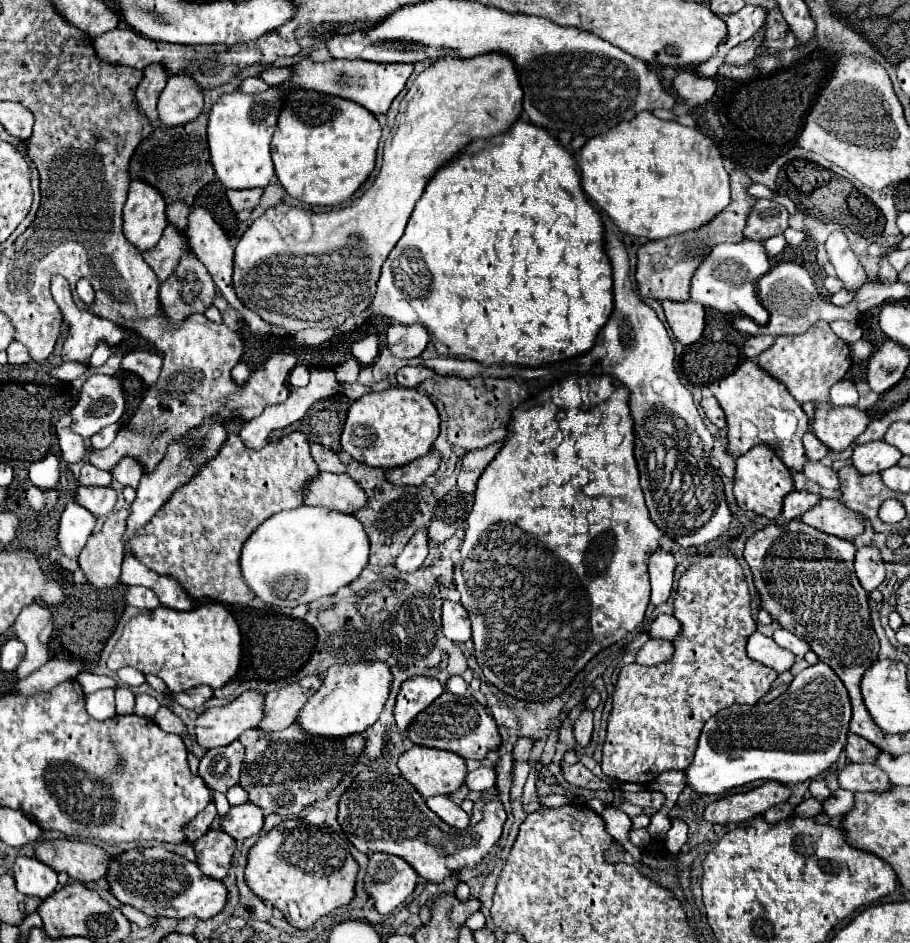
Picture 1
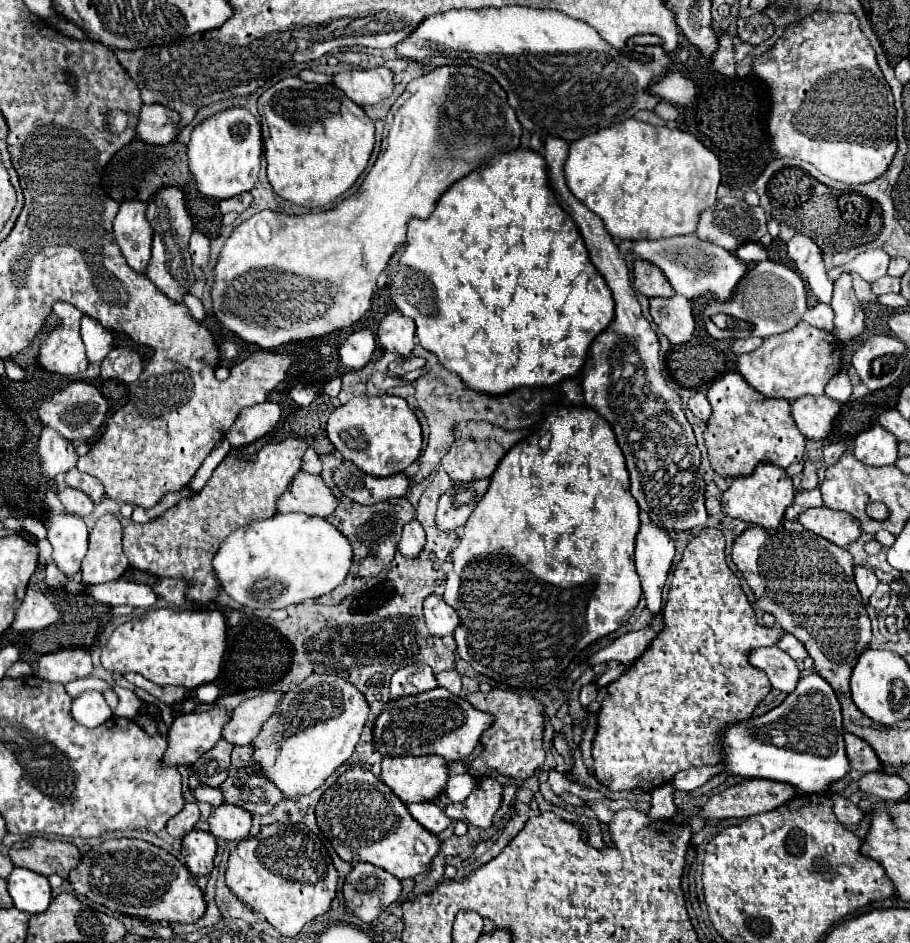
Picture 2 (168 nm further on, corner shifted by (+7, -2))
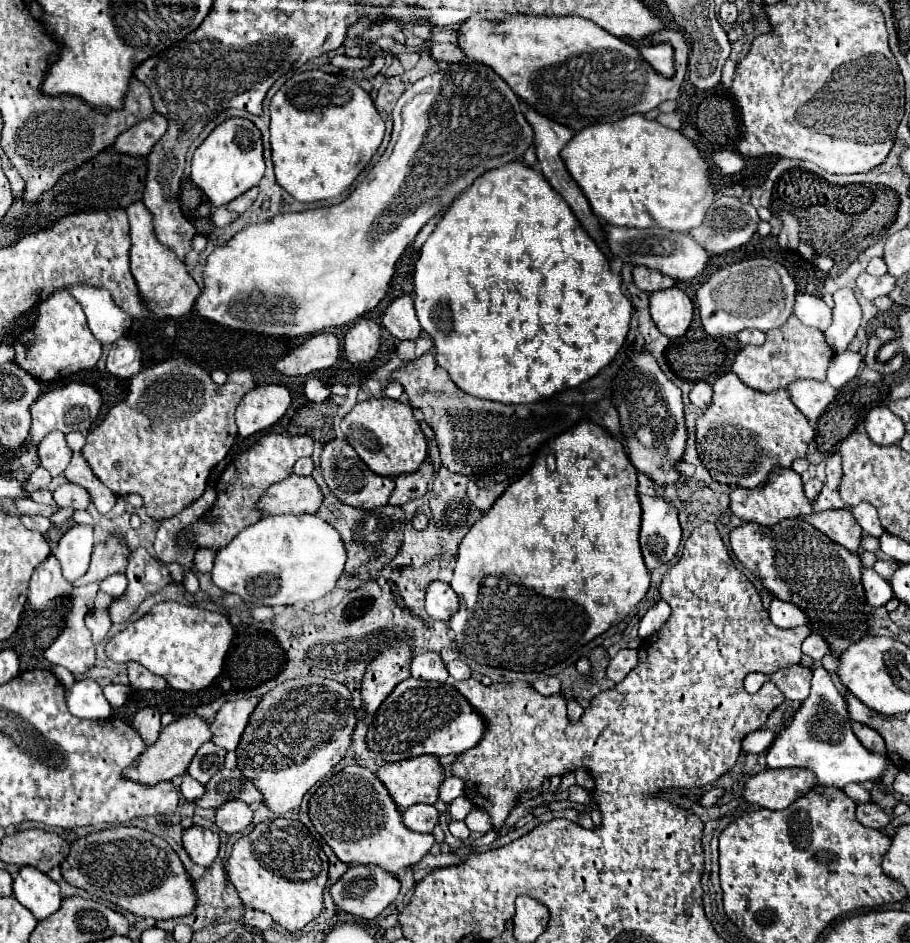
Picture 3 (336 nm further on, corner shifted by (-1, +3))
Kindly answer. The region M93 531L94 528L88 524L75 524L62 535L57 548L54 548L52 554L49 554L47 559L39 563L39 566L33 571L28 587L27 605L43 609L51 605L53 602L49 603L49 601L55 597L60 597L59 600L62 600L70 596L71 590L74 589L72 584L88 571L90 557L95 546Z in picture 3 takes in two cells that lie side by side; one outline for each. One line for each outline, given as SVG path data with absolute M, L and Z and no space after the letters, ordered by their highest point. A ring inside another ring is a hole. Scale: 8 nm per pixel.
M75 524L62 535L57 548L52 550L60 563L64 579L73 584L88 571L94 549L94 528Z
M49 554L33 571L28 587L27 605L43 609L51 605L53 602L49 601L55 597L60 597L59 600L69 597L72 589L74 586L64 579L55 554Z

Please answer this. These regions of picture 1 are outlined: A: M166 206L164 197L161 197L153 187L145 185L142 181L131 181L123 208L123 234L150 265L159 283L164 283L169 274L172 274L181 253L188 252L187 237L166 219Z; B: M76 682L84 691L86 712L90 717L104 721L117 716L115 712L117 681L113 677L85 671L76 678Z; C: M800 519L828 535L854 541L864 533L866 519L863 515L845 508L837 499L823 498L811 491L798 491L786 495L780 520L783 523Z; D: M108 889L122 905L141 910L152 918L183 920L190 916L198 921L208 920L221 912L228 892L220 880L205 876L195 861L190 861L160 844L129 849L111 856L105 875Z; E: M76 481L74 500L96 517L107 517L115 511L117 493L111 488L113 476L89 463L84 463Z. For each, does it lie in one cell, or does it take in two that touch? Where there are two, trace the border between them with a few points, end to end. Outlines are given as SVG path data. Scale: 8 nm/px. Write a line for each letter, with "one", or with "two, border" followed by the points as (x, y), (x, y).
A: two, border (169, 223), (155, 245), (141, 253)
B: two, border (114, 689), (109, 687), (99, 688), (85, 695)
C: two, border (823, 499), (812, 505), (798, 518)
D: one
E: two, border (78, 485), (94, 486), (110, 487)

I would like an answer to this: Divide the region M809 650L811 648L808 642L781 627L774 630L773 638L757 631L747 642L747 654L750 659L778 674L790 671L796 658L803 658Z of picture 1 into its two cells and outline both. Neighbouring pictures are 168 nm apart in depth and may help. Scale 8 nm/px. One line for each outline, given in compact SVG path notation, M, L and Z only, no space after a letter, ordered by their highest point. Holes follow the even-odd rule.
M780 627L774 630L773 640L778 646L792 651L796 658L803 658L811 650L808 642L799 638L799 636L795 636L792 632L788 632L785 628Z
M758 631L748 638L747 654L752 661L767 666L778 674L790 671L796 660L792 651L778 646L772 637L768 638Z

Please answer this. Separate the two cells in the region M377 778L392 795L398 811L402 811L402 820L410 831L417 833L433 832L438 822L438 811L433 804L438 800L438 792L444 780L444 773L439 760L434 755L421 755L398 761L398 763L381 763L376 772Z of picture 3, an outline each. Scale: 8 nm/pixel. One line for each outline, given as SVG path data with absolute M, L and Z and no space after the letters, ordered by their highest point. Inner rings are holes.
M434 755L411 757L398 763L381 763L376 775L392 795L397 810L402 812L415 804L433 805L438 800L439 787L444 780L443 769Z
M415 804L402 812L402 820L410 831L431 834L438 822L438 815L433 805Z

